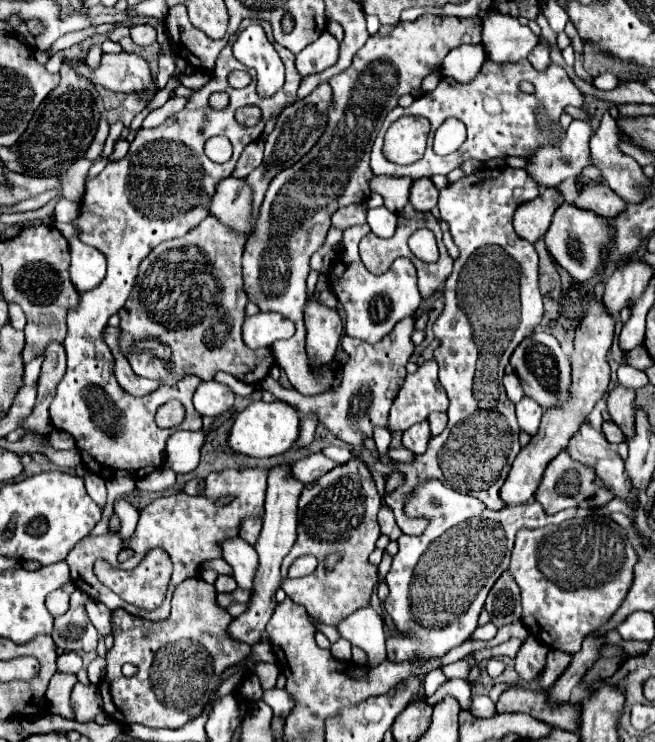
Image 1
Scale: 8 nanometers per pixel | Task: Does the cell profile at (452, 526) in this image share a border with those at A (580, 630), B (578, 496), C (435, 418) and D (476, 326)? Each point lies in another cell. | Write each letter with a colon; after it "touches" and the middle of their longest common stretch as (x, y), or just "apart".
A: touches (542, 527)
B: touches (562, 509)
C: apart
D: touches (419, 517)

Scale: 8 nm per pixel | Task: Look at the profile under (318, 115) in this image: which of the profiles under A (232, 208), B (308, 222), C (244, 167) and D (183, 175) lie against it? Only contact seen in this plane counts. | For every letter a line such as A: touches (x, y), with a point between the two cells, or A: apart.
A: touches (252, 194)
B: touches (307, 152)
C: touches (261, 160)
D: touches (284, 107)

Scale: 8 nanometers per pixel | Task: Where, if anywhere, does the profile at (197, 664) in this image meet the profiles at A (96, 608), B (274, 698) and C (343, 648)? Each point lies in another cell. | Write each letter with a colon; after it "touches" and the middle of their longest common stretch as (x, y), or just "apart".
A: touches (111, 622)
B: apart
C: apart

